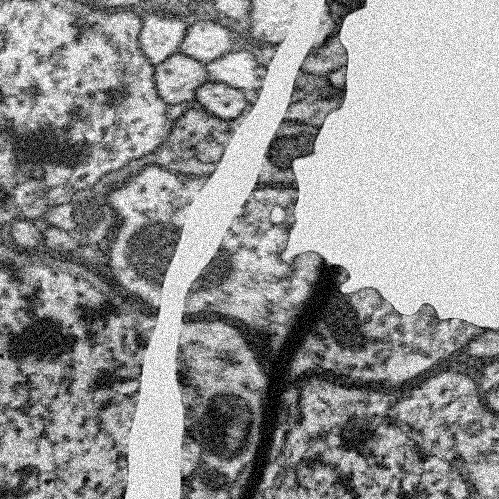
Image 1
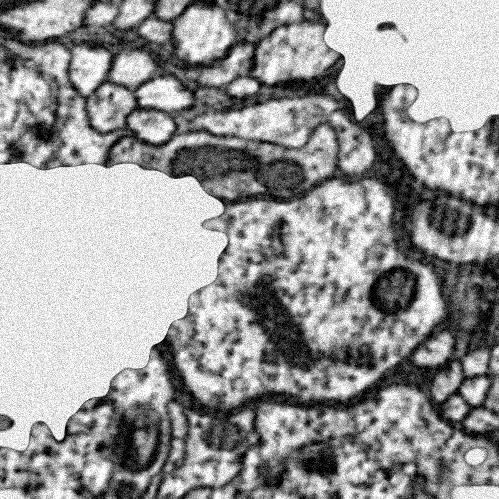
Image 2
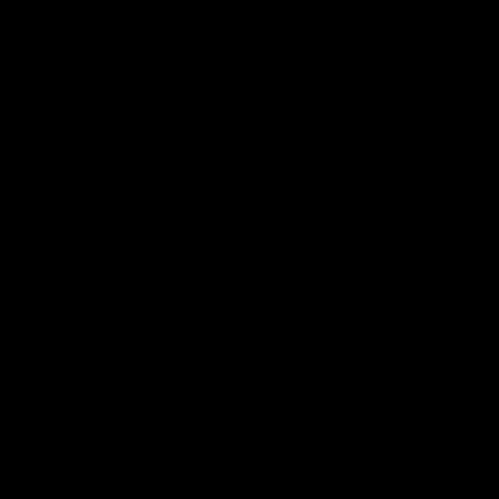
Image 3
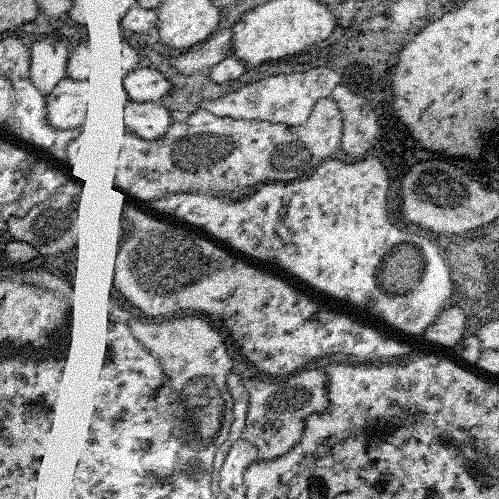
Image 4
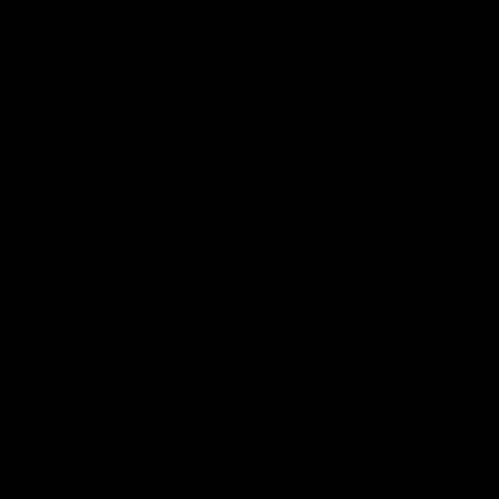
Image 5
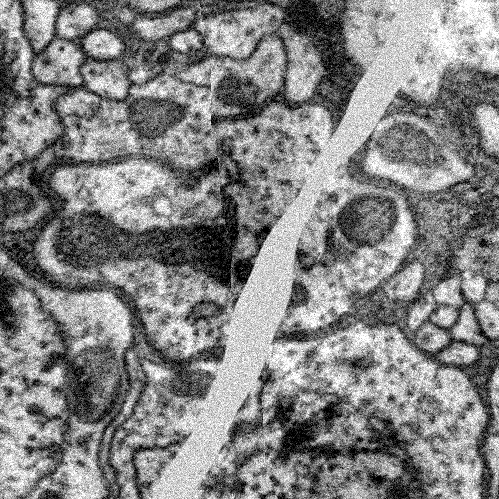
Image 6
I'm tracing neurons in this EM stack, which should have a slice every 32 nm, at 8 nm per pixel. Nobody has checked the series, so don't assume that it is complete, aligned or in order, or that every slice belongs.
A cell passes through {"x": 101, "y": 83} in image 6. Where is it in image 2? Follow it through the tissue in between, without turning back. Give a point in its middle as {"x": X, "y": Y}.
{"x": 154, "y": 128}

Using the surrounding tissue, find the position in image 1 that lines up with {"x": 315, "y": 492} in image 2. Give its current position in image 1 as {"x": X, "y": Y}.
{"x": 352, "y": 472}

